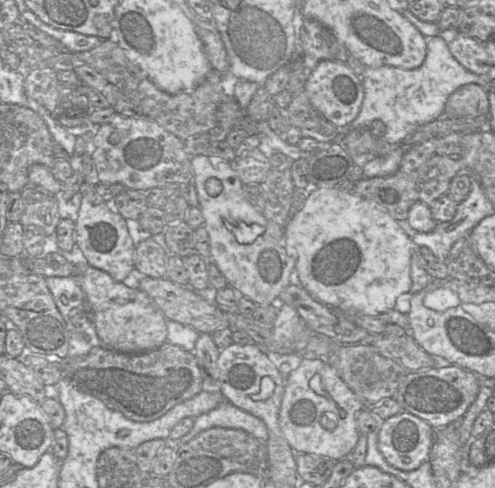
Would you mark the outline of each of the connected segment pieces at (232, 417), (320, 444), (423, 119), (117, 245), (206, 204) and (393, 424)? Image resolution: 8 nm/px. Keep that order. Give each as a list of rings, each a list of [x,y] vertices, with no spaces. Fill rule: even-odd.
[[[224,399],[211,411],[196,417],[192,429],[172,444],[174,446],[185,444],[200,432],[212,427],[241,429],[260,441],[267,442],[268,440],[268,429],[262,419]]]
[[[303,358],[286,379],[279,426],[295,453],[329,457],[338,461],[348,457],[358,442],[360,432],[356,425],[356,415],[363,409],[358,397],[324,359]],[[326,413],[336,416],[333,429],[328,430],[321,424],[321,418]]]
[[[439,36],[430,37],[427,41],[426,57],[422,65],[416,69],[402,69],[383,65],[372,68],[365,67],[362,75],[364,97],[357,117],[344,128],[338,128],[339,134],[333,141],[342,145],[343,137],[358,128],[368,128],[374,120],[380,120],[385,125],[385,133],[381,139],[388,144],[400,144],[404,138],[418,127],[437,120],[444,112],[448,97],[465,84],[479,84],[479,75],[463,67],[451,54],[446,41]]]
[[[91,154],[82,155],[82,172],[85,182],[81,185],[82,202],[75,221],[75,243],[91,267],[108,273],[115,281],[123,280],[135,268],[135,244],[130,237],[125,219],[112,212],[106,203],[97,202],[94,186],[99,183]]]
[[[207,155],[192,157],[192,172],[196,187],[199,208],[204,218],[204,228],[208,232],[210,254],[213,263],[227,280],[229,286],[240,291],[258,306],[266,307],[280,296],[295,274],[295,259],[287,254],[284,247],[284,227],[267,220],[245,197],[241,182],[233,163],[225,160],[216,160]],[[208,178],[217,178],[222,184],[222,192],[217,196],[210,196],[205,188]]]
[[[401,411],[381,421],[377,436],[385,460],[399,470],[412,471],[428,460],[435,430],[423,419]]]

